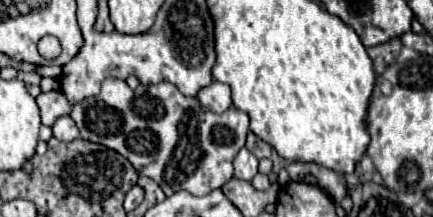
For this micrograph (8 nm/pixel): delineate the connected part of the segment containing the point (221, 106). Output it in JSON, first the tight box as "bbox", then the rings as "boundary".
{"bbox":[198,82,232,114],"boundary":[[[212,82],[208,88],[202,88],[198,92],[198,100],[202,102],[204,108],[222,114],[232,106],[232,98],[230,98],[230,88],[222,82]]]}

